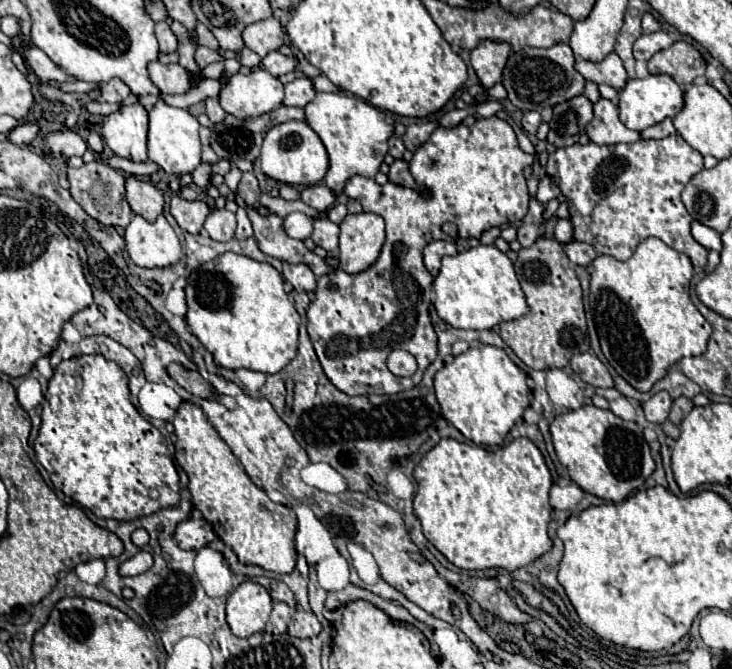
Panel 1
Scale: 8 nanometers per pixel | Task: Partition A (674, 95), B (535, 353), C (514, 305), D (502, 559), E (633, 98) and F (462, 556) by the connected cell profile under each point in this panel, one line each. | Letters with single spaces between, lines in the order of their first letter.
A E
B
C
D F

